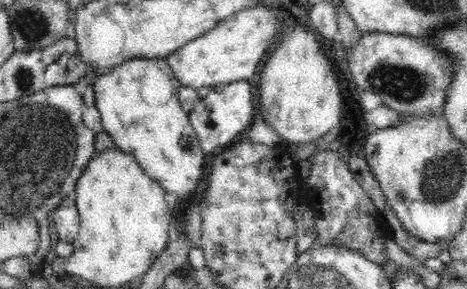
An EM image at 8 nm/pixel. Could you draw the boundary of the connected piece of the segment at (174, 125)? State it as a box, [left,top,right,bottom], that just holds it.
[88,58,206,197]

